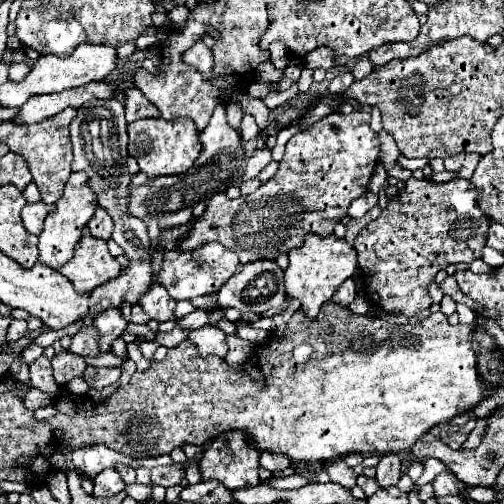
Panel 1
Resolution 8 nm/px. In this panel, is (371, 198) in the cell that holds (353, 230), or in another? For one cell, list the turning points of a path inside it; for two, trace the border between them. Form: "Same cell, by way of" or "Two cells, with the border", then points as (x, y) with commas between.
Two cells, with the border (347, 219), (360, 219), (361, 217), (364, 217), (375, 205), (378, 205)

